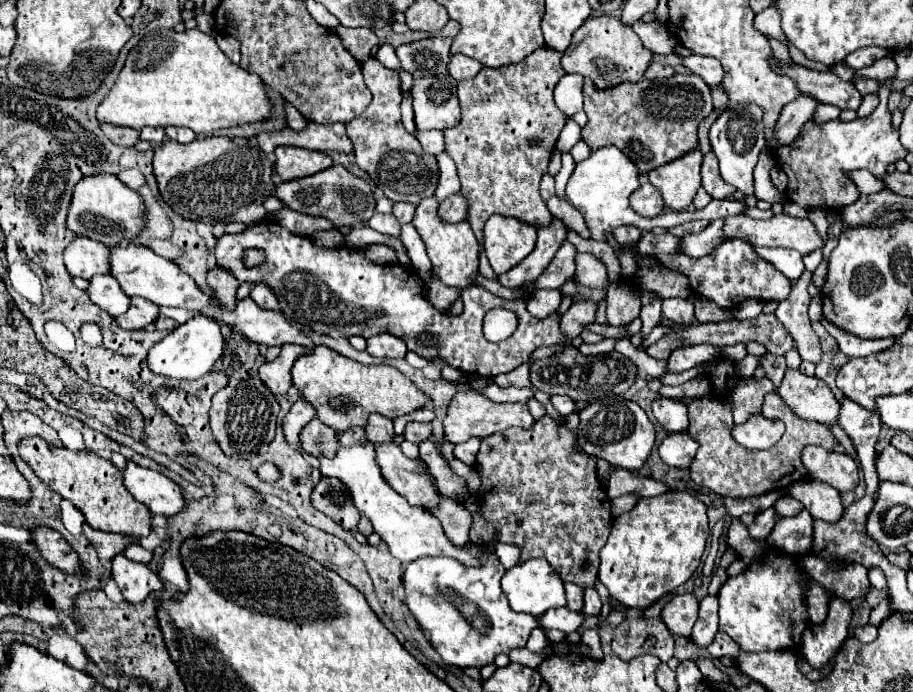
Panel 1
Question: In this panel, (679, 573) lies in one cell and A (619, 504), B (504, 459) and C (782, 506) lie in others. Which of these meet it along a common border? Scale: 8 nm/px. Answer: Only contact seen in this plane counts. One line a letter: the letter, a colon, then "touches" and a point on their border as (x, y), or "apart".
A: touches (628, 510)
B: touches (601, 549)
C: apart

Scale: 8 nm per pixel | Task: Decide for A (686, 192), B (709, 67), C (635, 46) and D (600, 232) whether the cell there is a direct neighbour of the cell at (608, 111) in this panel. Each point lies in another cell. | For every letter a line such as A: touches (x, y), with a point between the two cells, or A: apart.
A: touches (671, 160)
B: touches (705, 84)
C: touches (612, 86)
D: touches (621, 152)

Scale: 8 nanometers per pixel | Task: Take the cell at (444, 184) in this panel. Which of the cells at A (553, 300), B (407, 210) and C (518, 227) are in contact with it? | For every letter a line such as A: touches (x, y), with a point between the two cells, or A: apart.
A: apart
B: apart
C: apart

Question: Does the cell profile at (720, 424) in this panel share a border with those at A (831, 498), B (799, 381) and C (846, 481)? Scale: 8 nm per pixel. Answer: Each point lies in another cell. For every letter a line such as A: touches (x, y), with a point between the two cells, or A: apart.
A: touches (799, 481)
B: touches (796, 414)
C: touches (803, 449)

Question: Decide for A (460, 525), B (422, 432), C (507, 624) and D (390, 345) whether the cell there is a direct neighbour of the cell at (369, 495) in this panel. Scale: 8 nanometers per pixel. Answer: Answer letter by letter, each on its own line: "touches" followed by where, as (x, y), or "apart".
A: touches (445, 533)
B: apart
C: touches (449, 557)
D: apart

